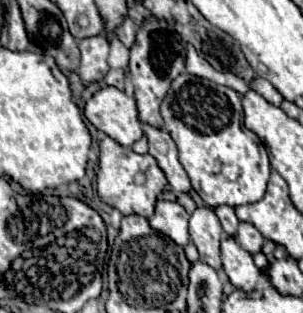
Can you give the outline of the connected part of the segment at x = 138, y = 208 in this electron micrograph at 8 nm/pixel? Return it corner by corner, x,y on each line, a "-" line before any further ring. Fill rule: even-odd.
103,137
99,141
99,171
97,171
97,195
101,197
103,203
115,207
121,211
121,215
143,215
143,217
151,217
153,209
155,209
155,201
157,195
163,191
163,187
167,185
167,179
163,175
163,171
159,169
159,165
155,163
155,159
151,155
139,155
135,151
131,151
129,147
121,147
117,141
113,141
111,137

